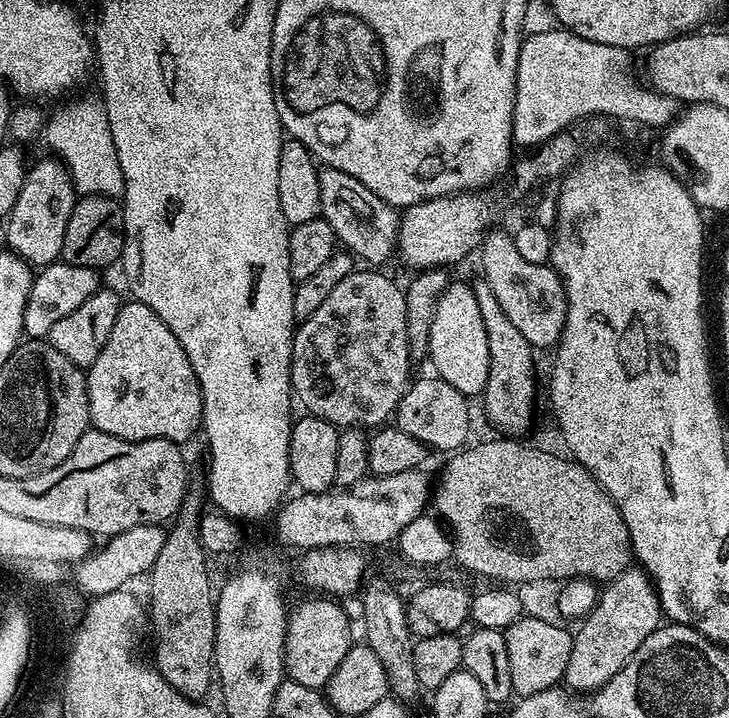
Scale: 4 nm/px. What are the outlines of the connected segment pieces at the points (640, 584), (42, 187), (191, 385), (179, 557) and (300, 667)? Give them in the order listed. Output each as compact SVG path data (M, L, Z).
M630 566L621 576L603 585L602 591L596 597L596 605L592 611L579 621L572 637L570 662L566 662L563 683L577 694L596 692L630 658L634 658L634 650L654 634L654 630L662 623L660 599L647 572L639 566Z
M59 159L40 160L24 173L22 191L18 202L6 221L8 227L7 247L15 256L21 256L33 269L39 270L60 260L62 238L66 238L66 222L78 199L72 176Z
M139 302L121 303L118 318L114 318L114 330L102 346L102 354L86 370L88 377L88 418L91 427L123 440L174 440L185 442L202 428L204 399L200 383L186 358L186 350L170 334L166 322L150 310L150 306Z
M189 491L184 497L184 501L180 506L178 515L175 517L174 523L171 525L170 531L164 537L164 545L162 550L158 550L158 562L154 562L152 571L150 573L150 581L152 580L152 608L150 604L150 632L156 635L156 660L154 659L154 667L157 672L162 674L162 678L166 678L166 682L170 682L170 686L174 686L174 690L178 690L178 694L182 694L187 700L194 700L197 702L203 701L205 699L204 695L208 691L213 691L214 688L214 669L216 667L216 597L217 593L212 592L212 580L208 577L208 564L204 559L206 559L206 553L204 548L200 545L200 538L198 535L198 529L200 526L200 517L205 511L206 504L198 493Z
M332 598L304 600L288 613L284 670L287 679L302 682L302 686L323 689L338 670L342 658L352 649L352 624L344 613L343 603Z

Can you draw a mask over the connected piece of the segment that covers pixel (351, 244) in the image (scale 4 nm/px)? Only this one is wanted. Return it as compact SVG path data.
M327 166L319 171L320 216L330 222L330 230L334 230L337 241L361 261L369 260L372 263L369 265L384 266L380 264L386 263L391 256L393 259L398 248L401 213L382 202L378 194L366 190L358 178L350 178L350 174Z

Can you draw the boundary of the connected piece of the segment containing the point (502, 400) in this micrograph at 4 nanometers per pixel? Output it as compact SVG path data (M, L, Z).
M482 279L471 281L474 294L478 298L478 310L482 310L482 322L486 326L486 342L490 345L490 374L482 393L484 416L497 428L497 433L508 438L520 438L532 424L536 412L536 360L534 349L526 337L514 327L514 322L506 318L494 290Z

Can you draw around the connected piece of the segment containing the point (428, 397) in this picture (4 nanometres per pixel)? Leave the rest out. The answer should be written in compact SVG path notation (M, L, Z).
M435 374L413 379L394 413L395 427L400 428L410 438L418 438L424 447L433 453L452 454L469 443L468 427L472 424L472 412L468 409L469 397L464 396L450 382L441 380Z

